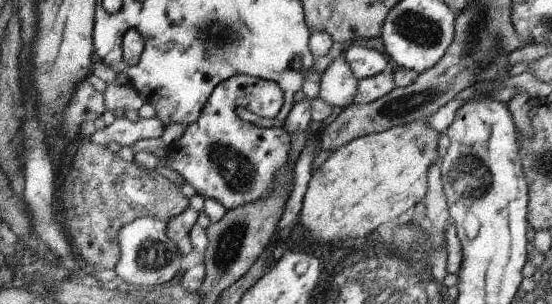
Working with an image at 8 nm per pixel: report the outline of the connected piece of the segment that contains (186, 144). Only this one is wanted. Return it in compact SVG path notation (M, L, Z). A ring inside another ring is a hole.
M237 74L228 81L222 82L213 90L212 96L204 108L204 112L196 122L185 126L185 131L179 140L171 142L167 148L165 166L176 170L186 183L190 183L197 194L206 199L216 199L226 210L237 209L239 206L266 199L275 188L277 174L289 165L293 157L292 136L282 127L259 127L242 119L237 114L237 108L244 106L244 92L268 92L268 100L282 102L282 89L275 82L247 74Z

